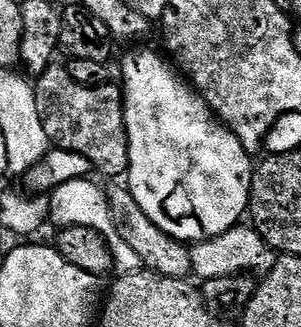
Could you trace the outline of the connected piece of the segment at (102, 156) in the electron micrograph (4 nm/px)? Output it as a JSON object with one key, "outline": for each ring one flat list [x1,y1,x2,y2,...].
{"outline":[[55,62,34,84,36,106,40,110,40,122,44,122,44,134,48,134,55,148,72,150,72,154,82,154,90,163,91,169,102,176,125,177,130,166,128,158,128,134,126,133,126,109,124,93,117,83,107,82,96,86,80,86,72,79,72,74,61,63]]}

